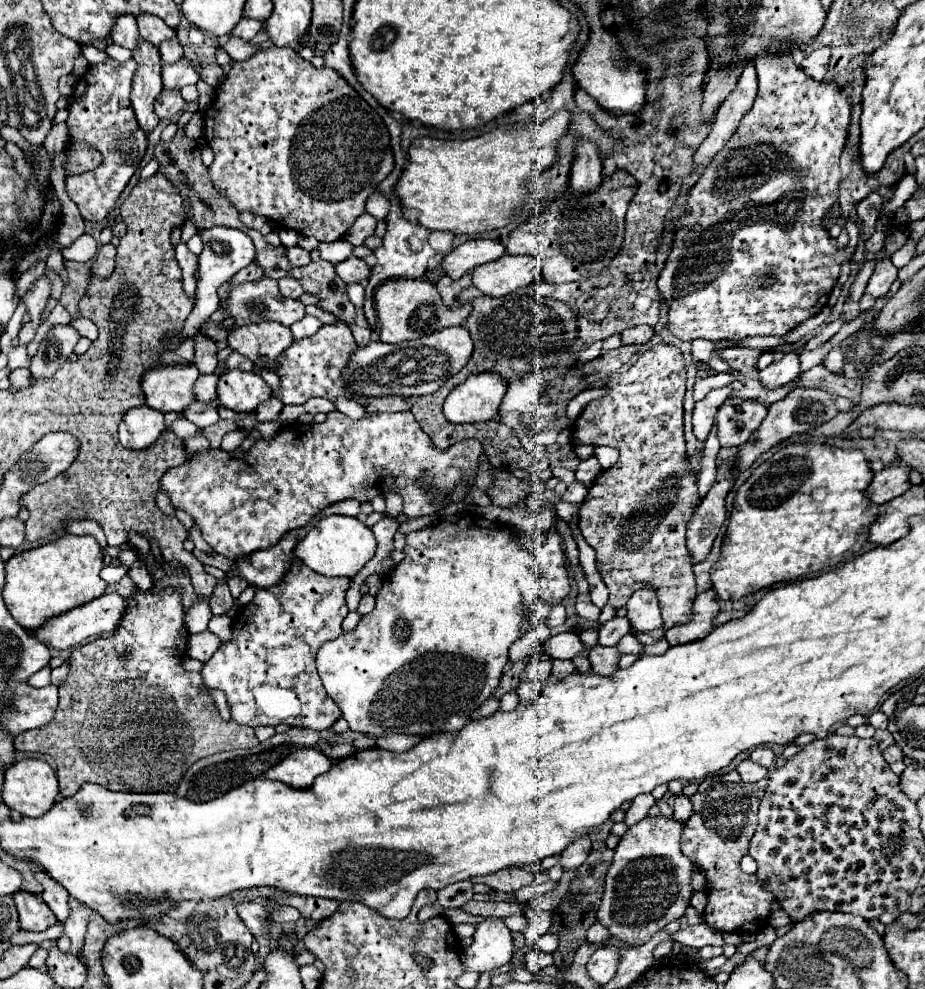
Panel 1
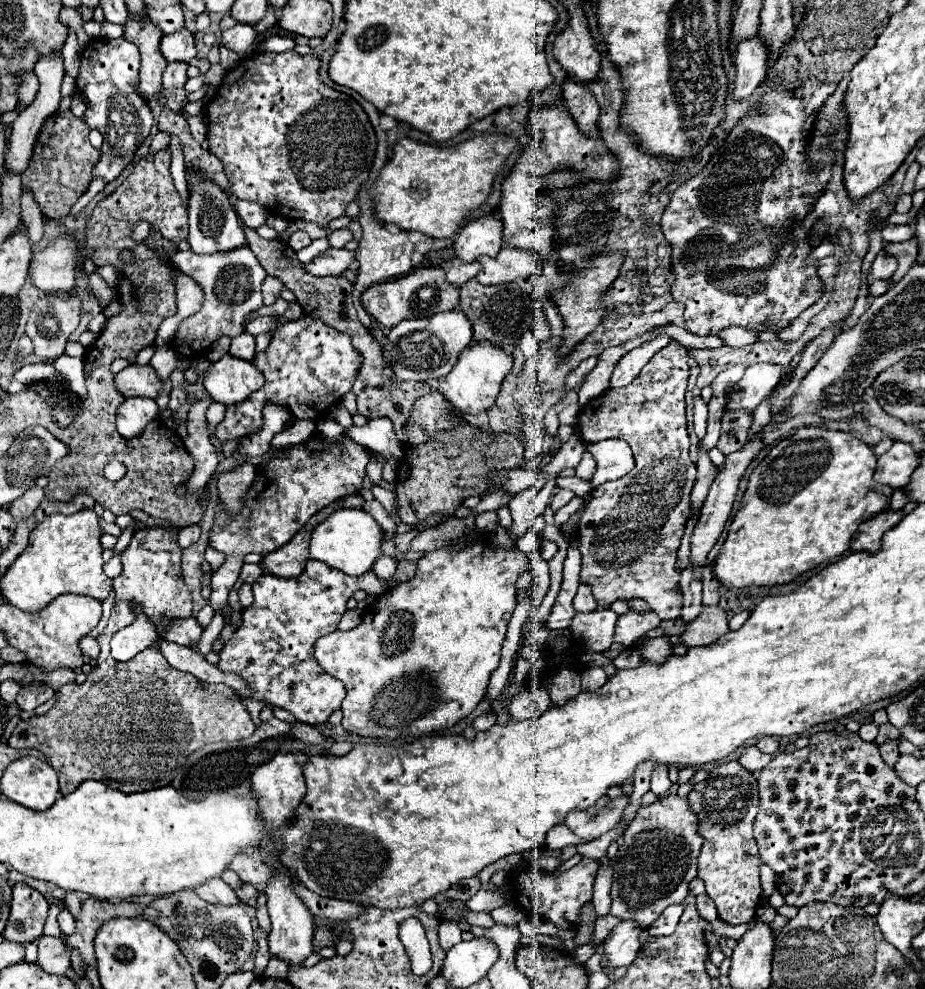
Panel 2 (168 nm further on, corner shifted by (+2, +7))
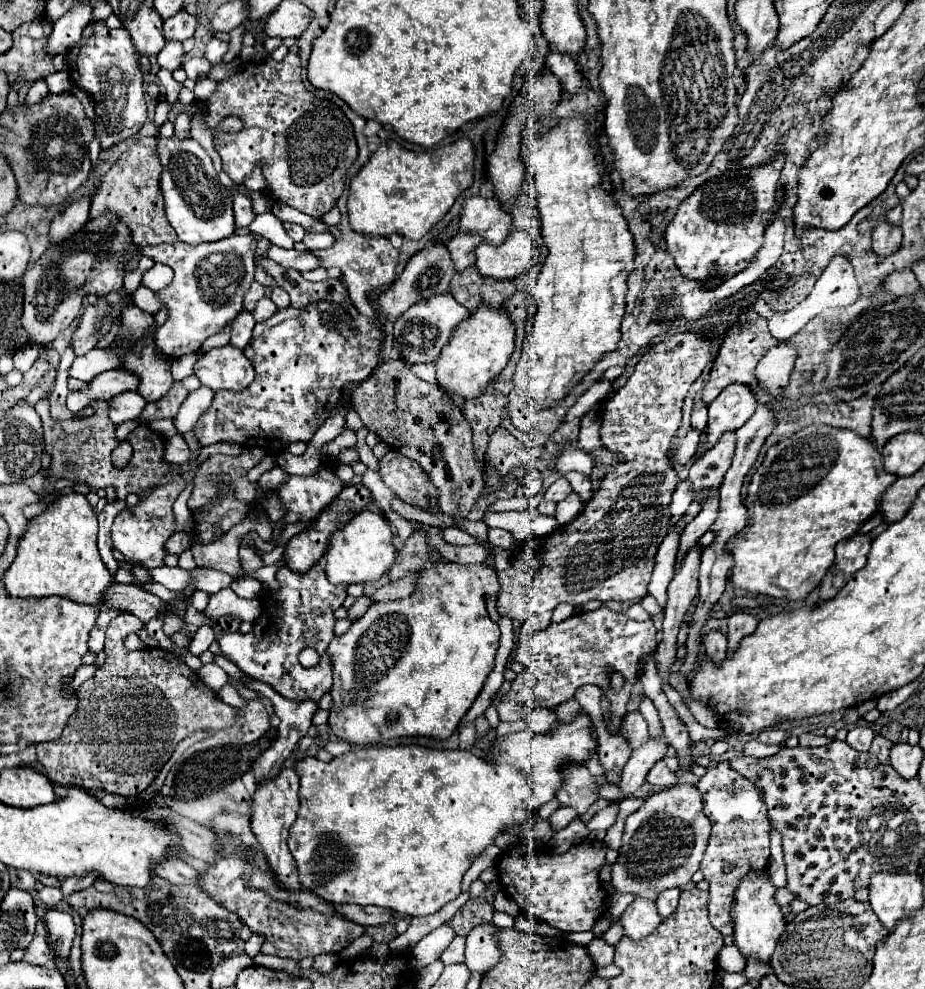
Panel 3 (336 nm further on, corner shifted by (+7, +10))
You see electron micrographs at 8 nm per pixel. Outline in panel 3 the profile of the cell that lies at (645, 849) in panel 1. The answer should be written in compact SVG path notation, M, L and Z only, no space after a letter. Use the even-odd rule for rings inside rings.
M675 784L653 792L645 804L627 818L623 846L613 866L613 888L649 900L655 900L667 888L683 888L699 870L709 836L711 822L703 814L701 792L693 784Z

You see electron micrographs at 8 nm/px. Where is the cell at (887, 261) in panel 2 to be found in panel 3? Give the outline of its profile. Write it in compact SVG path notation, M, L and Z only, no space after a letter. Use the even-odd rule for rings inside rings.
M887 220L879 222L873 228L871 236L873 236L873 252L879 256L891 256L893 252L897 252L901 246L901 238L903 238L901 228Z

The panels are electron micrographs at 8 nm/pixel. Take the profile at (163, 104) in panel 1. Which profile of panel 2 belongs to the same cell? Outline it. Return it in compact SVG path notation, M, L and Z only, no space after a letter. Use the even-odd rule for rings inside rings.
M168 65L166 73L164 73L164 89L174 91L174 89L184 87L184 83L188 79L186 69L188 69L188 65Z

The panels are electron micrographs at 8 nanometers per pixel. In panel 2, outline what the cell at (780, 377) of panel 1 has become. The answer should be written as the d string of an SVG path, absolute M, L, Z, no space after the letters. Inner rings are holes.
M756 363L746 369L740 383L732 389L726 407L728 409L750 409L754 407L776 387L782 377L782 365L776 363Z

